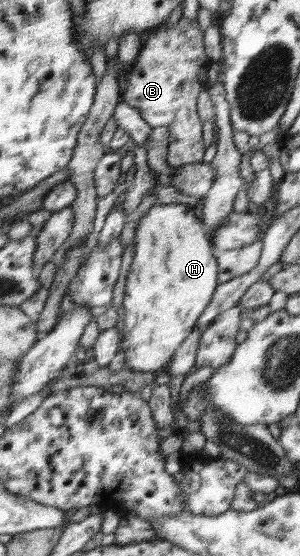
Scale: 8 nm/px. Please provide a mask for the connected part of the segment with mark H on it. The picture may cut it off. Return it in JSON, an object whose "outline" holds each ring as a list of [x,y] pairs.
{"outline":[[[157,203],[151,205],[147,213],[139,220],[133,236],[133,258],[129,266],[129,275],[125,282],[125,368],[139,370],[160,370],[167,360],[182,347],[187,336],[193,332],[195,324],[210,305],[217,291],[217,262],[211,256],[211,242],[203,230],[201,220],[187,204]]]}

